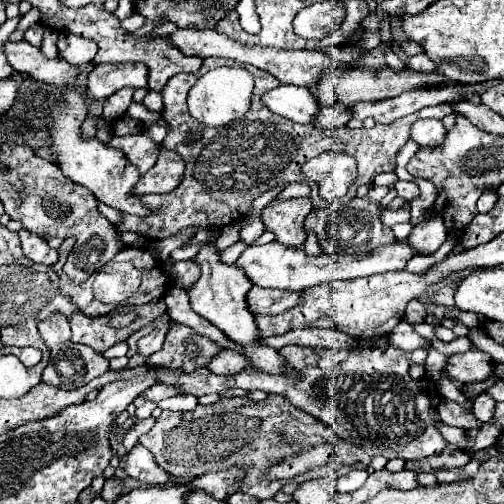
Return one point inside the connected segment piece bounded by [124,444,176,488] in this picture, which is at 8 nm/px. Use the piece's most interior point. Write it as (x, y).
(140, 465)

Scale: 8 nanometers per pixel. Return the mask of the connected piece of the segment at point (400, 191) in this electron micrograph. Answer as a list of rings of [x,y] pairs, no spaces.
[[[398,180],[398,182],[394,184],[394,188],[396,188],[396,194],[398,194],[404,202],[412,202],[414,198],[418,198],[418,196],[420,196],[420,190],[418,190],[418,186],[416,186],[414,182]]]

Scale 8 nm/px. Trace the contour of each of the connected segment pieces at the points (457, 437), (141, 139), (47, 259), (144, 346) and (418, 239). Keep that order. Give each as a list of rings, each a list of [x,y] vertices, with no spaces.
[[[441,421],[437,422],[437,427],[448,443],[457,445],[457,448],[460,450],[467,448],[468,440],[462,428],[449,426]]]
[[[138,132],[138,134],[128,134],[128,136],[114,136],[110,142],[114,148],[120,148],[128,160],[144,174],[148,172],[156,160],[158,154],[162,150],[160,144],[156,144],[150,136],[146,136],[146,132]]]
[[[20,230],[18,232],[20,242],[22,242],[22,252],[26,258],[30,258],[36,264],[44,264],[44,266],[54,266],[58,262],[58,250],[52,250],[44,238],[40,238],[38,234],[32,234],[28,230]]]
[[[170,318],[164,320],[164,322],[158,322],[150,334],[146,334],[146,336],[142,336],[142,338],[138,340],[138,354],[142,354],[142,356],[146,358],[146,356],[150,356],[152,352],[160,350],[162,344],[164,344],[166,334],[168,334],[168,330],[170,330],[170,326],[172,326],[172,320],[170,320]]]
[[[430,216],[418,226],[414,226],[408,238],[408,242],[424,254],[436,252],[444,240],[446,240],[446,226],[444,220],[440,220],[440,216]]]

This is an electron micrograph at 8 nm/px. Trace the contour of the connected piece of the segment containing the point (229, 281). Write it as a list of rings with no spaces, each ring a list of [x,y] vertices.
[[[214,244],[204,246],[204,250],[194,260],[200,264],[202,276],[188,290],[192,310],[196,314],[200,314],[202,318],[206,318],[210,324],[218,326],[228,340],[240,344],[242,346],[240,354],[246,356],[246,360],[250,362],[248,366],[252,370],[264,372],[264,374],[288,374],[288,376],[296,376],[298,372],[292,370],[292,368],[288,368],[286,360],[278,354],[276,348],[270,348],[270,346],[266,346],[266,344],[260,342],[260,330],[258,330],[258,326],[254,322],[254,316],[248,312],[248,306],[244,304],[244,296],[248,294],[248,288],[252,288],[252,282],[244,274],[244,270],[240,266],[220,264],[220,254],[214,250]]]

